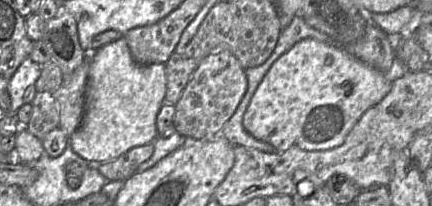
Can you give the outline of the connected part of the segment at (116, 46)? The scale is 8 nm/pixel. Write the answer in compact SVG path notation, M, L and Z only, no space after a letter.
M121 37L89 55L89 73L82 121L69 136L69 147L87 161L105 163L158 137L156 118L165 103L164 64L139 64Z

